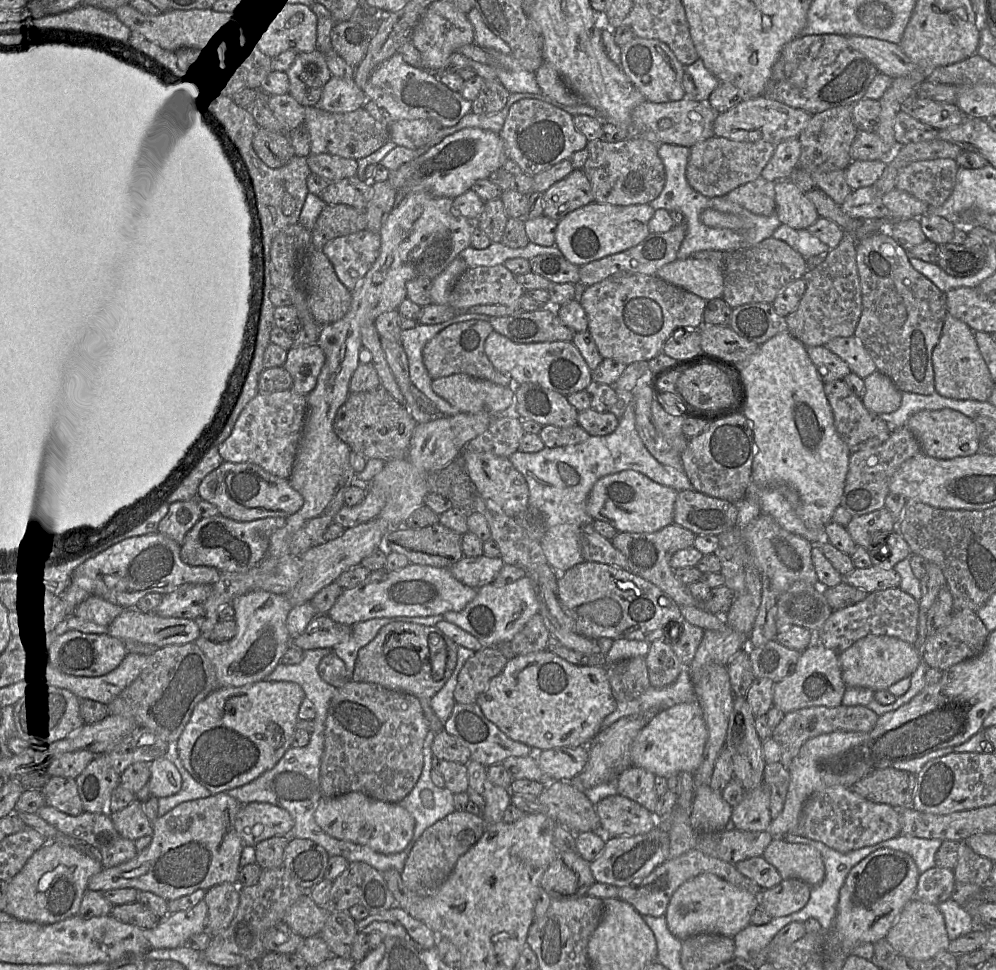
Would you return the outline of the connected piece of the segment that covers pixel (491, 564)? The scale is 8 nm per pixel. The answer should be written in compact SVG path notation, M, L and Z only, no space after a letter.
M464 556L449 569L458 581L478 590L487 584L493 583L504 565L500 557Z

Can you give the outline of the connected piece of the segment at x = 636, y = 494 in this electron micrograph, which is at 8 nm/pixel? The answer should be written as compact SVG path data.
M625 470L600 478L593 486L586 504L591 521L610 524L618 532L653 533L674 523L678 492L658 484L642 473Z

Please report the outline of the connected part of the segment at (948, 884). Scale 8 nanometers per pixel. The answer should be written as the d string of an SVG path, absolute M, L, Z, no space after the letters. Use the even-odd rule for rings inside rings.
M935 866L920 874L915 898L938 906L950 899L955 883L953 870Z

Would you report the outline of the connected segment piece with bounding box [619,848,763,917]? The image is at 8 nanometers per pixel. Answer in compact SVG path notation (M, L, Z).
M694 848L676 858L669 858L640 881L620 887L619 898L632 905L642 916L663 917L673 893L683 883L703 873L715 874L732 885L755 895L760 895L763 890L753 880L742 875L736 869L735 864L708 856Z

